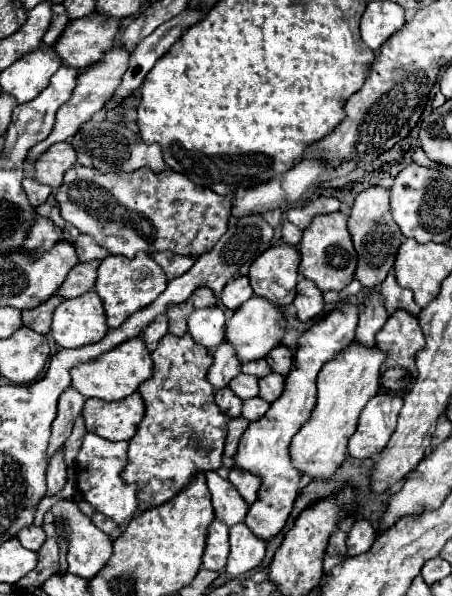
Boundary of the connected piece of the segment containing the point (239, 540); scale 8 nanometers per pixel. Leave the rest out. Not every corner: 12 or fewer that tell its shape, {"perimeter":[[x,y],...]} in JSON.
{"perimeter":[[245,523],[229,529],[225,571],[235,577],[265,557],[267,543]]}

